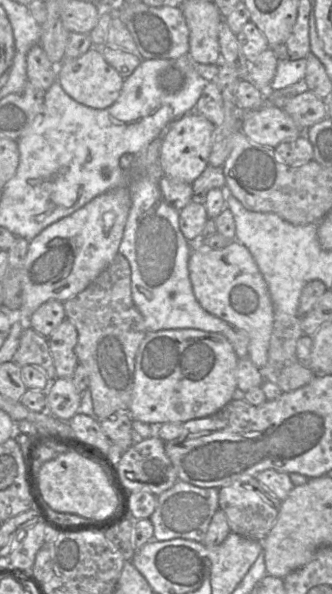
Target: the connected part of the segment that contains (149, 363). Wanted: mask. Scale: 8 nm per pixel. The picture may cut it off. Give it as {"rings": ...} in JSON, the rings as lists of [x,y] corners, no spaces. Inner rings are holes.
{"rings":[[[192,328],[148,332],[135,357],[128,413],[133,420],[149,425],[210,416],[233,400],[237,362],[233,347],[222,333]]]}

